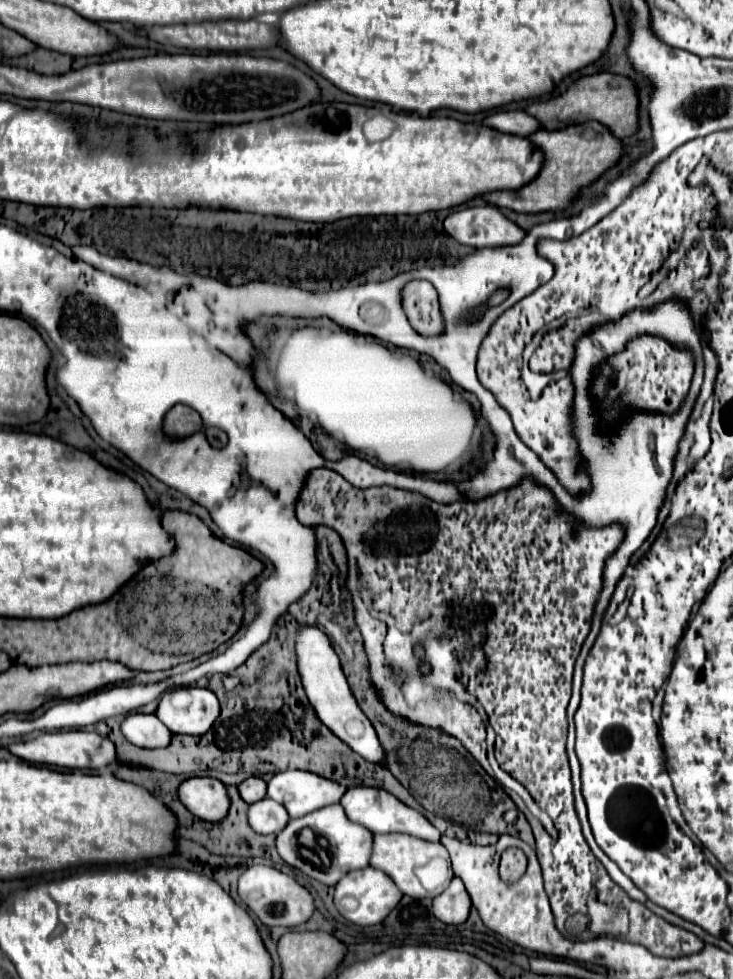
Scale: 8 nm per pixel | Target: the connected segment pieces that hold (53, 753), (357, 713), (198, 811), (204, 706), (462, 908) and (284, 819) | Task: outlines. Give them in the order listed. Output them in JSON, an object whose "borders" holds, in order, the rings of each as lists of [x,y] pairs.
{"borders":[[[[87,731],[41,733],[35,739],[11,743],[9,751],[35,765],[55,765],[55,767],[69,767],[69,769],[101,769],[117,759],[115,745],[107,737],[101,737],[99,733],[87,733]]],[[[301,627],[301,631],[297,633],[297,647],[295,649],[297,649],[299,673],[303,679],[303,687],[307,691],[309,703],[317,711],[319,719],[341,741],[345,741],[355,753],[359,753],[363,759],[383,765],[383,749],[379,745],[379,739],[375,737],[375,729],[373,729],[371,721],[359,709],[355,697],[353,697],[353,693],[345,681],[345,675],[341,671],[339,659],[335,655],[331,643],[327,641],[327,635],[317,627]]],[[[191,777],[183,781],[179,787],[179,799],[203,821],[223,821],[231,807],[227,787],[213,777]]],[[[179,687],[161,697],[157,717],[171,733],[203,735],[219,717],[219,701],[213,691],[201,687]]],[[[453,877],[451,885],[433,899],[433,915],[449,925],[465,923],[471,911],[471,899],[469,893],[459,877]]],[[[263,799],[249,807],[249,825],[261,835],[279,833],[287,827],[287,823],[289,823],[289,813],[277,801]]]]}

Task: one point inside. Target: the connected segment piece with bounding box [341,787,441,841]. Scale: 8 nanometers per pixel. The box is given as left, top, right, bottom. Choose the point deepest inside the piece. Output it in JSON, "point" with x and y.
{"point":[376,809]}

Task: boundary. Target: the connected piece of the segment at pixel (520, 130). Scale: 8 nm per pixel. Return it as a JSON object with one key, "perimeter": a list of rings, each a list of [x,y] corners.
{"perimeter":[[[503,111],[503,113],[487,117],[483,123],[493,129],[499,129],[503,133],[513,133],[513,135],[533,135],[539,129],[543,129],[541,123],[525,111]]]}

